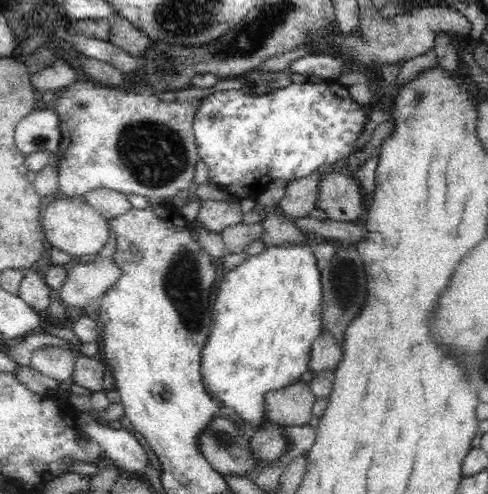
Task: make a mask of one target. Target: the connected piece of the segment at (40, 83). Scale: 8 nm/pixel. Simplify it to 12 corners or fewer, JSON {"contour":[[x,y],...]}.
{"contour":[[62,59],[30,75],[34,90],[57,92],[82,73]]}

